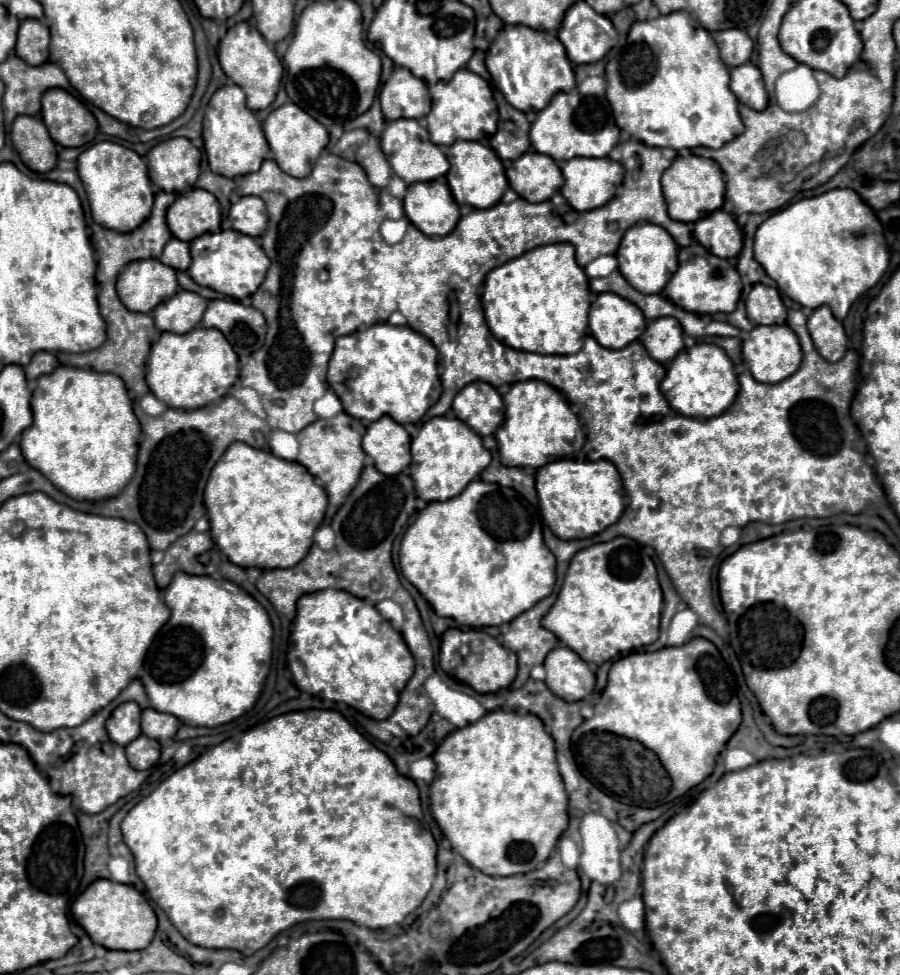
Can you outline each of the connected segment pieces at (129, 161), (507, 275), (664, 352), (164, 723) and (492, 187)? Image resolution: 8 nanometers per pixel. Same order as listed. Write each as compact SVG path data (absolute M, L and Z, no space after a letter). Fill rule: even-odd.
M102 141L88 147L76 163L96 223L112 231L132 231L150 215L154 191L148 179L146 163L136 151L112 141Z
M570 243L542 245L492 269L486 275L482 305L486 323L502 345L540 353L578 353L588 331L590 289ZM586 295L586 297L584 297Z
M672 317L654 319L640 335L640 343L646 347L652 359L656 359L658 363L666 363L674 359L674 355L678 355L678 351L684 347L682 327Z
M150 707L142 711L142 733L150 739L156 739L158 743L172 739L178 727L180 727L180 721L170 713L160 713Z
M456 141L454 145L448 147L448 161L450 161L450 171L446 173L446 181L454 199L460 205L464 201L476 209L494 207L502 199L504 191L508 189L504 167L498 155L490 147L478 141Z

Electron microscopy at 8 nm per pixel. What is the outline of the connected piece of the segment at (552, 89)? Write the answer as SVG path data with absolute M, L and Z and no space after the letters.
M504 25L487 51L486 67L491 81L506 101L518 111L540 111L548 105L554 93L572 91L576 87L572 63L556 35L534 31L522 25Z

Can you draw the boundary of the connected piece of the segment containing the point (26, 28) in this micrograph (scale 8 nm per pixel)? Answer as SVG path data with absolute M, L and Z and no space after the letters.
M24 19L18 31L16 55L30 65L42 65L48 61L48 27L38 19Z

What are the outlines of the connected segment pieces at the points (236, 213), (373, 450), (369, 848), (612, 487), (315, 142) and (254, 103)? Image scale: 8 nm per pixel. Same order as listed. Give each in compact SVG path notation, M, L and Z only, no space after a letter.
M240 197L238 203L230 207L228 219L232 223L232 229L242 231L250 237L260 237L266 231L268 225L268 213L266 205L260 197Z
M386 415L368 427L362 449L384 475L398 475L410 465L410 435L400 423Z
M326 709L284 713L246 730L240 739L226 739L210 747L198 759L164 779L148 797L130 809L122 821L122 833L124 843L134 855L136 875L144 881L150 899L154 899L156 905L168 915L182 937L198 947L236 949L242 955L254 955L280 931L310 919L348 919L370 929L396 925L422 903L436 875L436 841L424 823L416 783L398 775L388 755L372 747L366 737L362 737L338 711Z
M558 459L548 463L546 467L540 467L536 471L536 491L540 497L540 511L544 517L544 523L550 527L550 531L560 539L584 539L590 535L596 535L604 531L606 527L614 525L622 511L624 511L624 497L622 497L622 479L616 471L616 467L606 461L584 461L578 463L574 459Z
M286 103L286 105L274 109L268 115L268 119L262 123L262 131L268 139L270 151L274 155L274 161L278 163L278 167L282 167L282 171L286 171L288 175L294 175L298 179L310 175L316 159L320 157L320 153L328 145L326 127L320 125L316 119L312 119L306 111L302 111L294 103Z
M250 21L238 23L238 25L228 29L226 37L220 41L220 47L218 47L218 61L224 69L224 73L238 87L244 89L246 105L252 111L266 109L274 101L274 97L278 93L278 87L280 87L280 81L282 81L284 67L282 67L280 59L276 57L274 47L270 43L266 43L266 39L262 39L260 31Z

